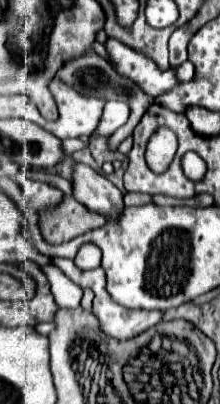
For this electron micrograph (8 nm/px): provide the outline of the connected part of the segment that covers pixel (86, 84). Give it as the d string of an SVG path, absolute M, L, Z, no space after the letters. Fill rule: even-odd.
M91 52L89 56L81 56L77 60L71 60L69 64L65 64L65 68L61 68L61 72L57 74L57 78L69 86L73 86L79 94L83 96L93 96L93 98L101 98L101 100L121 100L125 104L129 104L131 108L131 116L129 122L125 126L121 126L117 130L117 134L113 134L113 138L119 138L119 144L133 134L135 126L139 124L139 120L143 118L143 112L147 112L147 106L153 104L153 98L149 94L145 94L133 80L129 80L127 76L121 76L119 72L115 72L111 68L111 64L107 64L105 58L101 58L99 54Z

